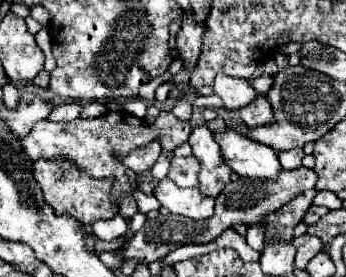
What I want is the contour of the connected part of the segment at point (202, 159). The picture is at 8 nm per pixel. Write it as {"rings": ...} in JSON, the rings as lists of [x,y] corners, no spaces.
{"rings":[[[203,125],[193,129],[189,137],[189,145],[193,147],[193,155],[201,163],[199,171],[199,189],[203,195],[217,199],[219,191],[231,181],[231,169],[221,159],[219,145],[213,141],[213,133]]]}

